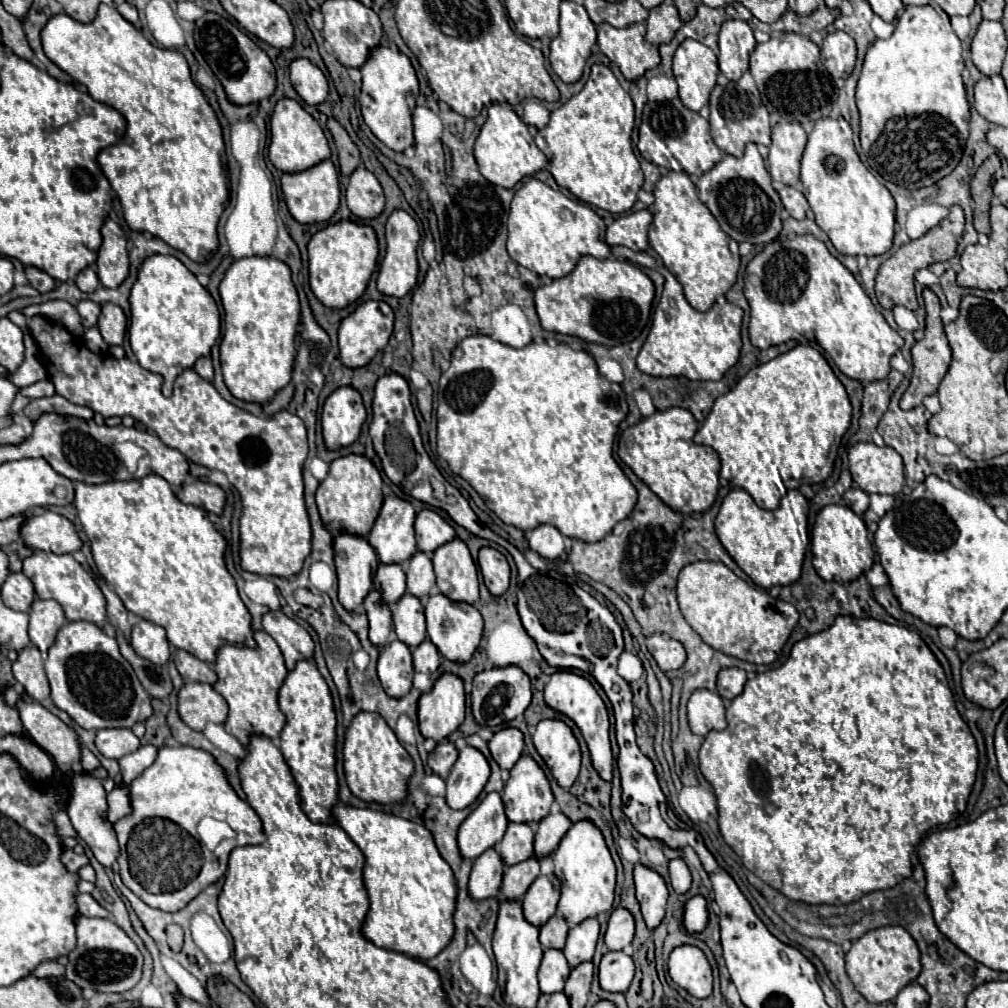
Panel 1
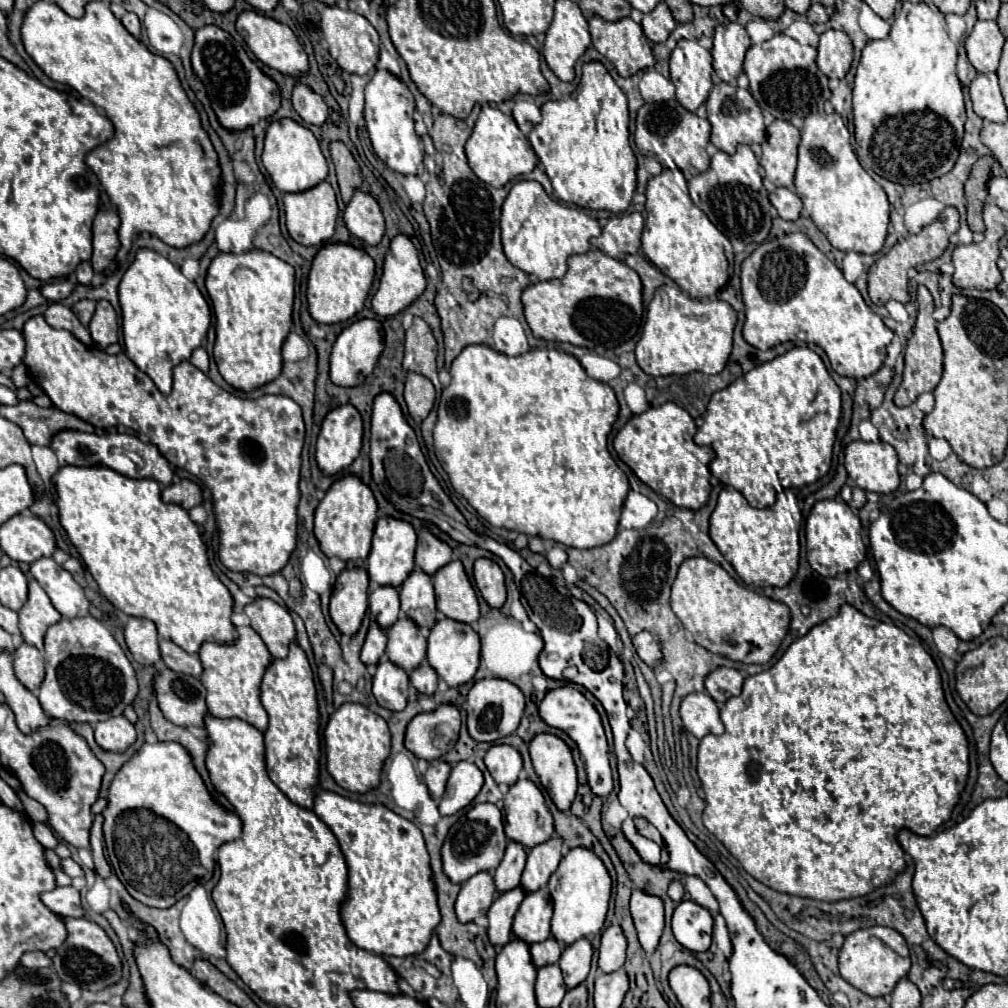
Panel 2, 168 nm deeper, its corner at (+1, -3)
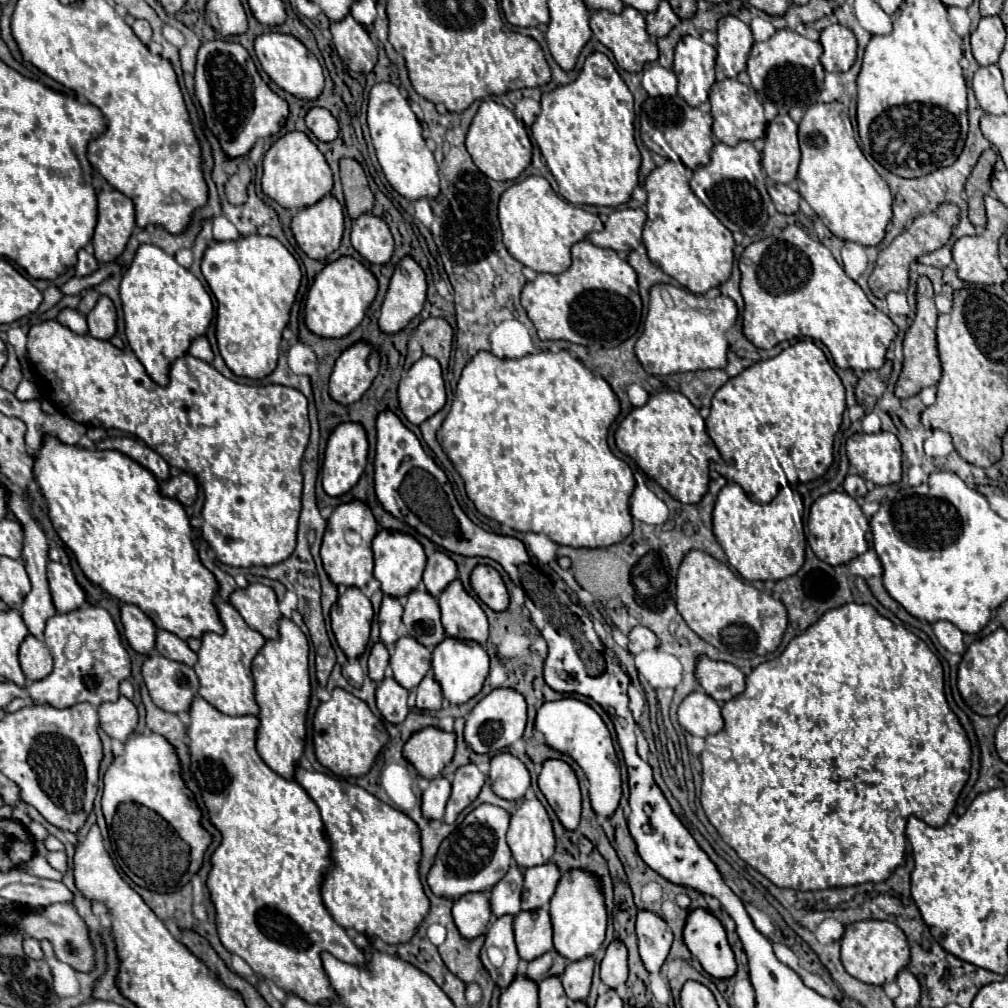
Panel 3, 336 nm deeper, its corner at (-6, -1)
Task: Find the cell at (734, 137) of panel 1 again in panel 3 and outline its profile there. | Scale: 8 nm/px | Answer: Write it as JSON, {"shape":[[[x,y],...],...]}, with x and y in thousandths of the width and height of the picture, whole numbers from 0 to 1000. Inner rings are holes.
{"shape":[[[728,77],[710,81],[704,89],[704,105],[706,105],[706,117],[708,117],[706,131],[714,141],[718,141],[722,145],[730,145],[734,139],[748,141],[750,137],[758,135],[758,131],[760,131],[758,107],[752,101],[750,89],[746,89],[746,85],[734,83]]]}

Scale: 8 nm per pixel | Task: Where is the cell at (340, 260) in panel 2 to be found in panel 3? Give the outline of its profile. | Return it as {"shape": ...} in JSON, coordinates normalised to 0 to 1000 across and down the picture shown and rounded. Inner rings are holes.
{"shape":[[[339,254],[333,260],[323,262],[319,270],[313,272],[310,286],[306,288],[302,304],[302,319],[306,327],[317,335],[341,335],[345,333],[361,315],[375,288],[373,276],[355,258]]]}

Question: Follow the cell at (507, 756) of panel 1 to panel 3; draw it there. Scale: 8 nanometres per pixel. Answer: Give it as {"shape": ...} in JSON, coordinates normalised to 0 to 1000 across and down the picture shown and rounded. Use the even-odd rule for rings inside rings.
{"shape":[[[500,746],[486,754],[488,784],[500,794],[518,794],[526,782],[526,768],[522,760],[508,748]]]}

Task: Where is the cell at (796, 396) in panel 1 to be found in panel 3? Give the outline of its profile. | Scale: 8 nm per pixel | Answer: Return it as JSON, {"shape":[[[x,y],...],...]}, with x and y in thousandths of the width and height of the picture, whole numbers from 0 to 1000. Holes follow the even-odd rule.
{"shape":[[[792,337],[790,341],[776,347],[772,353],[756,357],[724,375],[706,395],[704,413],[700,415],[700,427],[710,440],[716,460],[708,460],[708,466],[720,476],[730,478],[742,490],[746,498],[762,500],[772,490],[772,468],[766,464],[766,456],[772,454],[768,442],[780,442],[780,450],[786,458],[796,458],[796,478],[815,472],[825,460],[825,438],[833,425],[835,409],[839,405],[837,383],[819,357],[817,349],[806,337]]]}

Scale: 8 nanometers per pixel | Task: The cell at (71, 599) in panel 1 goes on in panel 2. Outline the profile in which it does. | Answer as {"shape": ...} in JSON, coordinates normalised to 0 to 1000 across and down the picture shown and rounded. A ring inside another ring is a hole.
{"shape":[[[39,554],[31,560],[29,569],[39,577],[47,587],[53,601],[61,611],[88,611],[90,597],[84,591],[84,585],[72,575],[72,571],[63,565],[53,554]]]}

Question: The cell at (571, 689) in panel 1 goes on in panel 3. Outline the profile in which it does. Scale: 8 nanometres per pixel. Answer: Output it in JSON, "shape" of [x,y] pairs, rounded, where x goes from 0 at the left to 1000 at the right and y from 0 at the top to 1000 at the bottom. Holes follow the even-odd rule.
{"shape":[[[558,692],[552,696],[540,696],[536,700],[530,722],[538,726],[544,742],[548,742],[550,746],[563,748],[567,754],[571,754],[571,758],[579,764],[585,776],[583,790],[587,804],[591,806],[591,810],[605,812],[615,798],[617,782],[615,782],[615,760],[613,760],[609,736],[597,712],[583,698],[571,692]]]}

